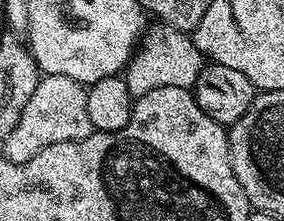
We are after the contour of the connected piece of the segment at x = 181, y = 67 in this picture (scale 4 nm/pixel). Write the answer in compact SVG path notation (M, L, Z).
M154 25L146 27L137 49L125 67L127 87L132 96L153 92L153 88L194 87L197 76L205 65L203 54L196 48L190 33L175 30L171 26Z

